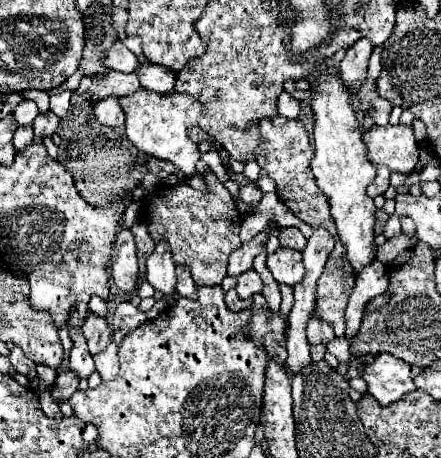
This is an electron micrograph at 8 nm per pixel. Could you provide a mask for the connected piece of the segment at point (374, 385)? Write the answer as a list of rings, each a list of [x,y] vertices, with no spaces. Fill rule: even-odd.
[[[379,353],[375,357],[375,363],[367,367],[363,373],[363,379],[369,385],[369,393],[379,401],[379,405],[389,405],[403,395],[415,391],[413,379],[421,375],[423,369],[415,365],[407,365],[401,359],[395,359],[389,353]]]

